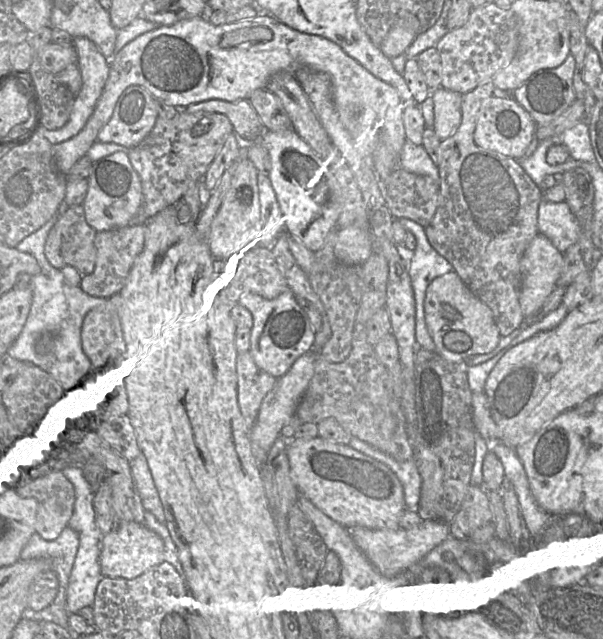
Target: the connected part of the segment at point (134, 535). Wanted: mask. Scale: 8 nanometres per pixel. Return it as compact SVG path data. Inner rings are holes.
M134 521L122 522L101 540L99 563L104 577L133 579L164 561L163 541L144 525Z

